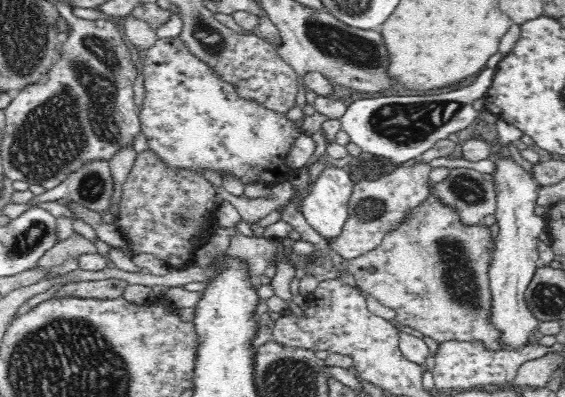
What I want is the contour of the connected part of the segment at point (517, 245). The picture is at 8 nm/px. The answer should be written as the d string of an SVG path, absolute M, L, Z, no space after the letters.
M496 158L495 161L498 169L493 176L499 189L495 215L499 231L495 237L495 251L489 265L489 286L492 292L490 322L502 332L502 342L508 344L508 349L520 349L526 345L528 337L540 322L530 312L524 300L524 291L538 269L539 235L545 228L545 220L534 212L540 187L534 177L524 172L513 159Z

